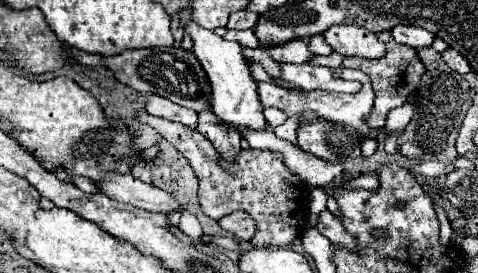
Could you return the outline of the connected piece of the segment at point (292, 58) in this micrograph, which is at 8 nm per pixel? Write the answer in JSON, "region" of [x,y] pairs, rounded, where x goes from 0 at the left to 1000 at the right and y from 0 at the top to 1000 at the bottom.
{"region":[[[630,143],[609,150],[609,158],[592,158],[588,172],[563,172],[559,194],[584,231],[642,231],[655,209],[646,165]]]}

